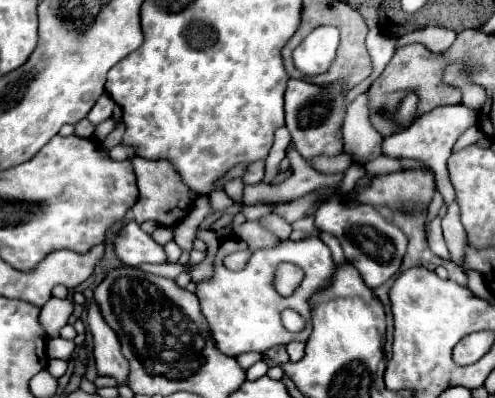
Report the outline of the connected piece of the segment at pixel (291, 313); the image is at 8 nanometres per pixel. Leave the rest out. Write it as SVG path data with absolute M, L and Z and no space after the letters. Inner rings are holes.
M286 309L281 314L282 323L290 332L299 332L304 327L304 319L294 310Z

